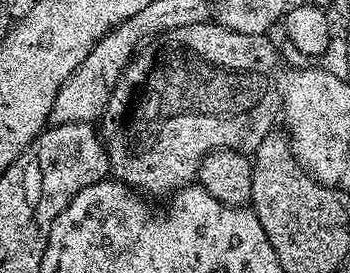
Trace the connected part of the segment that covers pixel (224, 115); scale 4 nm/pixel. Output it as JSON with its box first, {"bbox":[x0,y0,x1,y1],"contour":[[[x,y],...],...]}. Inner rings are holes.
{"bbox":[100,22,283,198],"contour":[[[207,22],[196,26],[180,26],[169,37],[170,44],[151,42],[139,48],[137,57],[126,65],[120,82],[116,82],[116,86],[112,90],[112,98],[106,107],[106,113],[103,114],[100,121],[100,135],[110,159],[110,172],[113,179],[122,181],[147,197],[163,196],[166,198],[177,192],[178,189],[195,183],[198,171],[202,169],[202,160],[208,153],[221,148],[233,148],[239,152],[253,154],[260,146],[260,142],[264,142],[266,135],[275,131],[274,119],[276,121],[279,119],[282,110],[283,89],[280,87],[280,80],[278,84],[278,75],[281,74],[282,68],[278,65],[278,48],[269,40],[270,38],[266,34],[260,36],[240,34],[236,30],[224,27],[223,24]]]}

